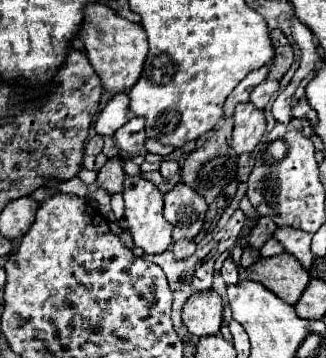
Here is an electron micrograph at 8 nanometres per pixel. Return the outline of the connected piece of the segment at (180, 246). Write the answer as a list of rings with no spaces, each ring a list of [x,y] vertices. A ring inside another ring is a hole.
[[[190,239],[190,241],[176,241],[174,245],[172,245],[172,251],[174,251],[174,257],[176,259],[184,259],[184,257],[188,257],[188,255],[192,255],[194,251],[196,251],[196,243]]]

